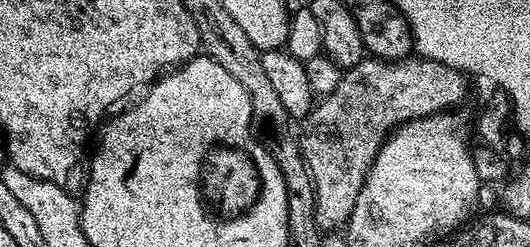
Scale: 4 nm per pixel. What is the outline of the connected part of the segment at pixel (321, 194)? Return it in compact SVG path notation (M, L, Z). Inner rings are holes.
M409 55L402 61L365 59L341 76L338 87L330 96L313 104L311 113L303 118L304 134L299 134L298 144L316 191L316 224L327 230L338 225L347 226L354 211L354 203L364 186L366 175L389 136L401 125L416 117L429 117L431 113L451 110L468 93L465 74L446 67L440 61L425 61L419 55Z

